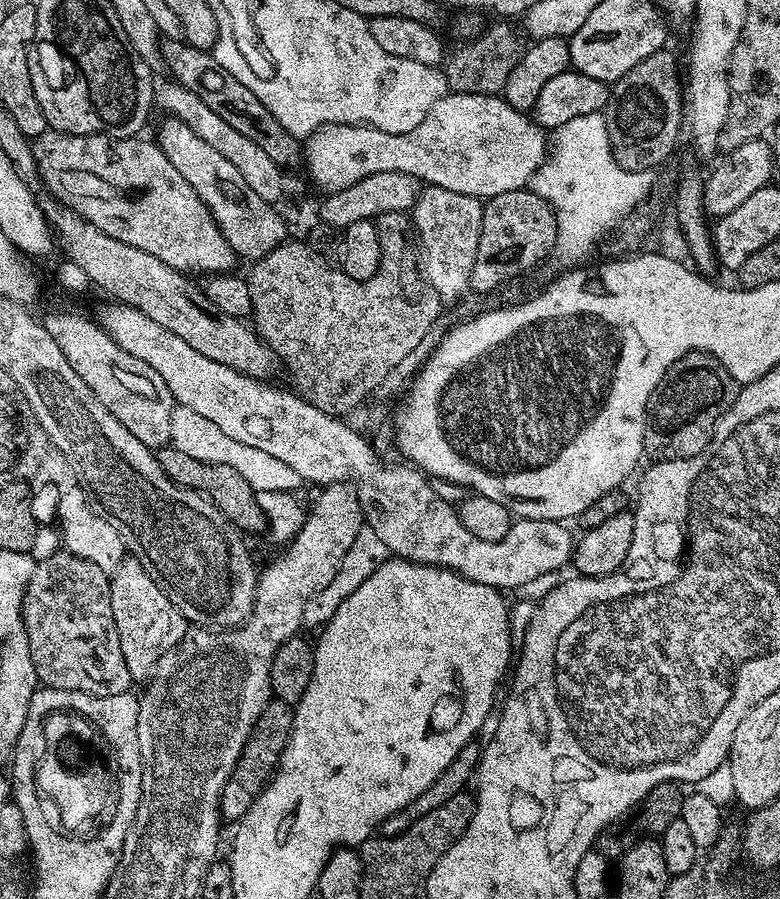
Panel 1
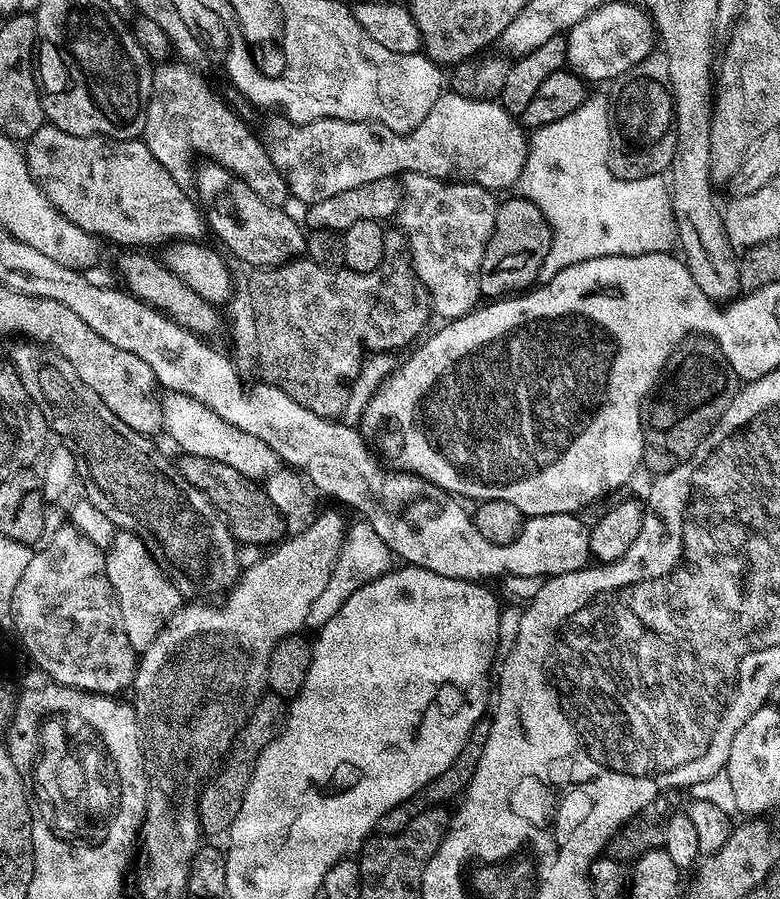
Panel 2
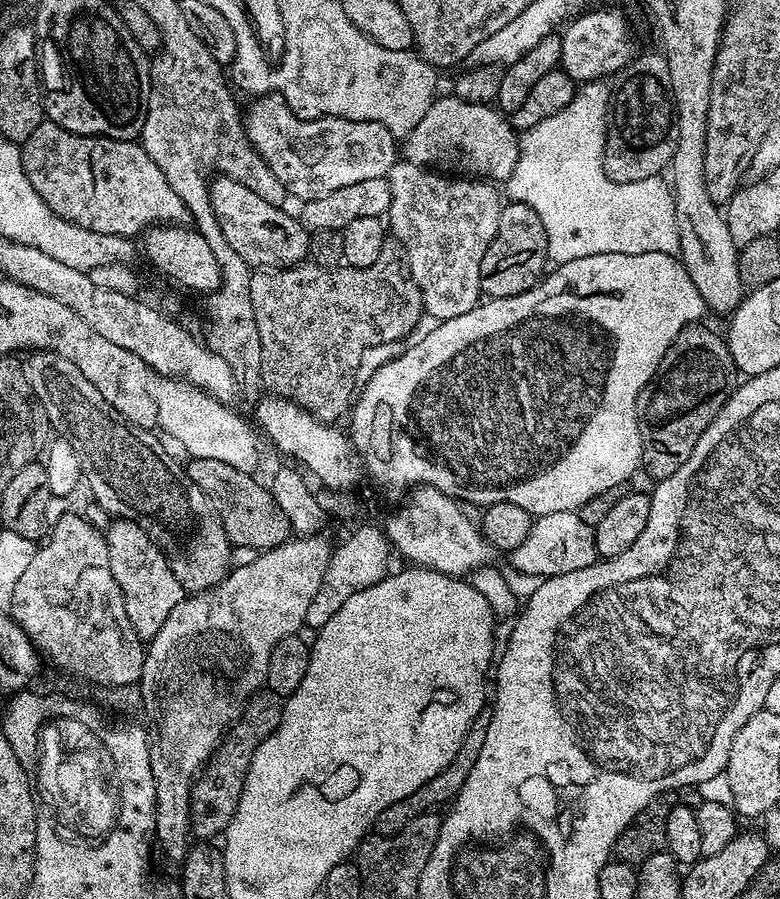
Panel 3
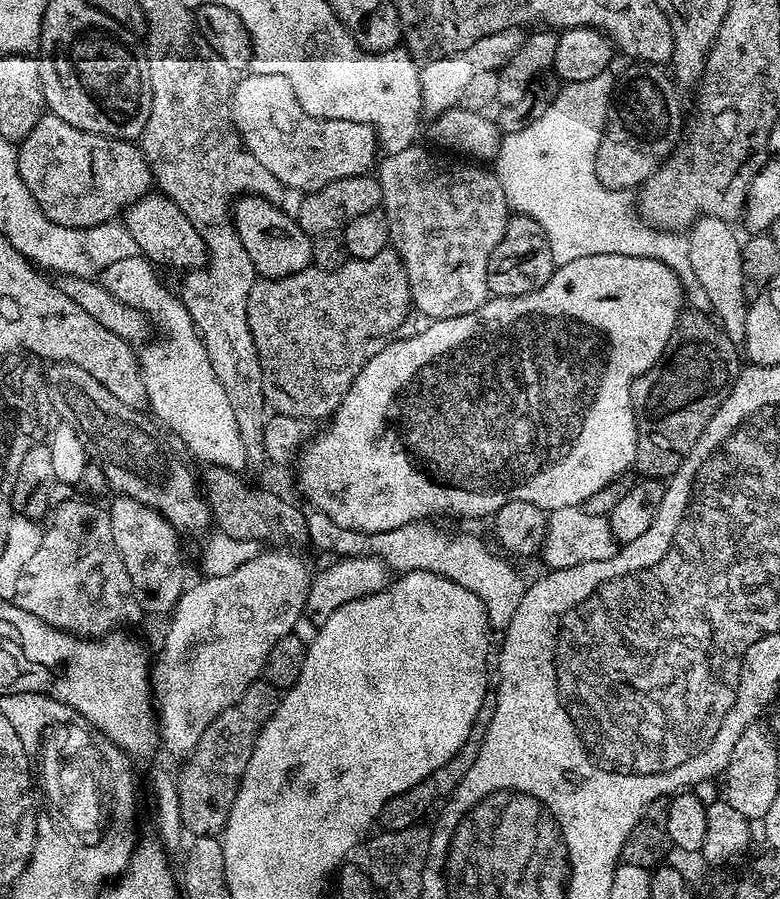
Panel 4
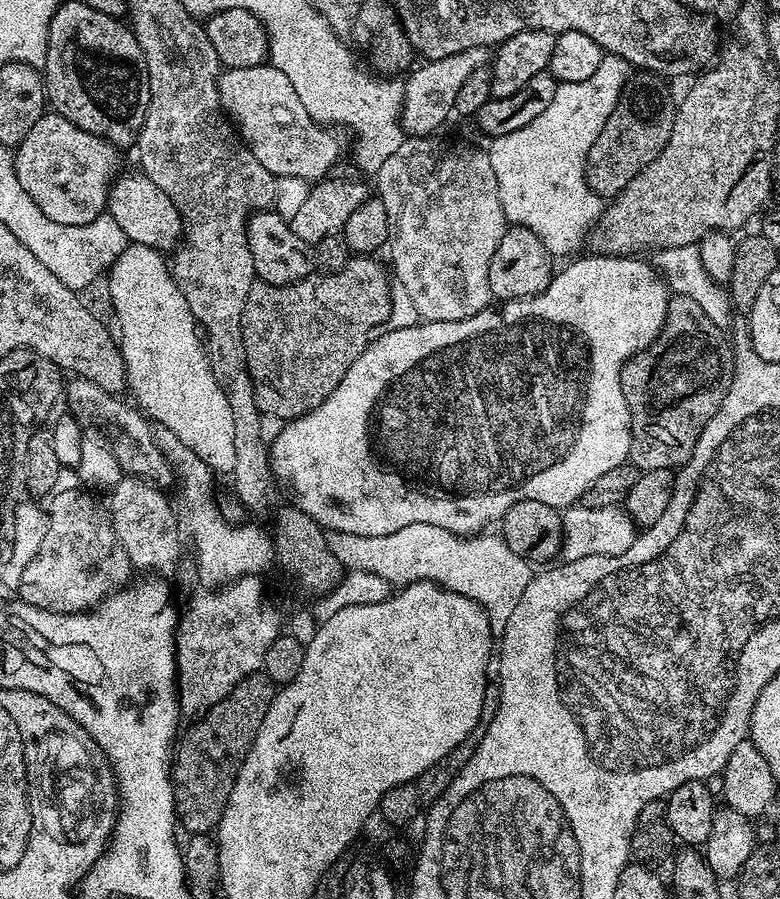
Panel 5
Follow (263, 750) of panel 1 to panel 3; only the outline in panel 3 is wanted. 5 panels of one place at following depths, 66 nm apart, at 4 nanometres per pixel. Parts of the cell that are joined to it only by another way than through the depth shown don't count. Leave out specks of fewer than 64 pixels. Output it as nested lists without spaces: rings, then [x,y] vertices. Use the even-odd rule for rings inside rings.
[[[261,691],[248,701],[244,713],[228,729],[228,733],[216,748],[216,753],[205,764],[204,771],[192,785],[190,832],[193,837],[204,842],[223,837],[224,831],[230,826],[230,818],[234,818],[234,810],[238,810],[238,798],[242,798],[242,786],[246,782],[250,762],[254,758],[254,750],[258,750],[258,746],[262,746],[262,742],[270,738],[270,734],[274,734],[274,730],[282,722],[283,713],[284,700],[273,692]]]

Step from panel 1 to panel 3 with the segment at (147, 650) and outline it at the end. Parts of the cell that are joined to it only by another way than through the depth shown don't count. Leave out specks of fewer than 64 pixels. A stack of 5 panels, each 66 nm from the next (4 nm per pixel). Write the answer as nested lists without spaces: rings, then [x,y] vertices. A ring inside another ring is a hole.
[[[116,518],[106,528],[106,539],[110,570],[122,592],[126,618],[137,637],[141,641],[150,642],[158,630],[162,630],[162,622],[170,618],[170,610],[174,610],[174,606],[178,606],[178,602],[184,599],[184,585],[172,572],[172,565],[168,563],[164,549],[154,542],[143,523],[132,518]]]

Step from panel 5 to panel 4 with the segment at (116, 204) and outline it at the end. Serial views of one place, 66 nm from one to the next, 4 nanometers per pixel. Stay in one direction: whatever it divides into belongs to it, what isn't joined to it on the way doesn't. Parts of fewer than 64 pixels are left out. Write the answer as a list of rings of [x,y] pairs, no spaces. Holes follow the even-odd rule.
[[[149,191],[148,195],[143,196],[142,199],[135,200],[123,213],[122,222],[126,226],[126,230],[130,230],[134,242],[138,242],[140,255],[161,269],[203,268],[208,259],[206,246],[202,242],[198,230],[194,230],[194,226],[190,226],[190,218],[186,218],[186,214],[182,214],[182,210],[178,210],[175,202],[159,191]]]

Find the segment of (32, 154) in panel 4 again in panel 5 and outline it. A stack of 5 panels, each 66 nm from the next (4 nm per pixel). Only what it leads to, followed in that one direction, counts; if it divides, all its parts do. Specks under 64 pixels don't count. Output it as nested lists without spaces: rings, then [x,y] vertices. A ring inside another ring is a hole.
[[[51,110],[45,111],[38,122],[34,122],[30,134],[26,134],[26,138],[22,138],[22,142],[16,145],[14,155],[18,183],[22,185],[22,190],[26,190],[30,198],[34,198],[34,206],[38,206],[38,210],[42,210],[42,214],[46,214],[50,222],[58,222],[62,226],[86,226],[86,222],[94,222],[94,218],[105,215],[108,191],[122,172],[121,149],[109,140],[74,126],[74,122]]]

